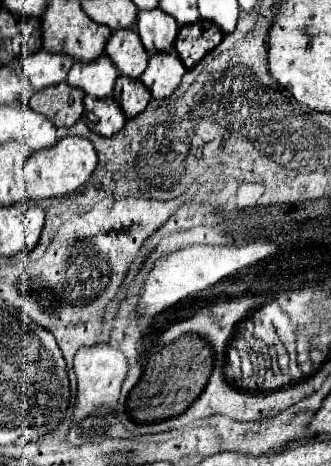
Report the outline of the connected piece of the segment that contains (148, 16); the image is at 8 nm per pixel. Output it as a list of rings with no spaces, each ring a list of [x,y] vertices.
[[[159,7],[137,11],[135,27],[149,53],[171,51],[179,33],[177,21],[169,13],[163,13]]]

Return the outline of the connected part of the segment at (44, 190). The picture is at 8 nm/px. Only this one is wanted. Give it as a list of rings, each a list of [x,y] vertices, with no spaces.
[[[67,135],[59,139],[55,145],[29,153],[25,159],[27,169],[27,195],[31,199],[47,199],[47,197],[63,197],[79,189],[93,173],[97,165],[97,153],[91,141],[79,135]]]

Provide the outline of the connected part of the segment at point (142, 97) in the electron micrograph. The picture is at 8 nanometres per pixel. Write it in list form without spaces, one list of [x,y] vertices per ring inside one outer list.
[[[121,75],[115,81],[113,97],[121,105],[123,113],[127,115],[127,119],[131,119],[131,117],[135,117],[137,113],[141,113],[147,107],[149,99],[151,99],[151,93],[143,83]]]

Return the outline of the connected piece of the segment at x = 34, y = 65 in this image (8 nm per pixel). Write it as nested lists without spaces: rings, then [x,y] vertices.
[[[41,49],[37,53],[29,53],[21,63],[27,69],[33,91],[39,91],[43,87],[63,83],[73,65],[73,59],[65,53],[49,53]]]

